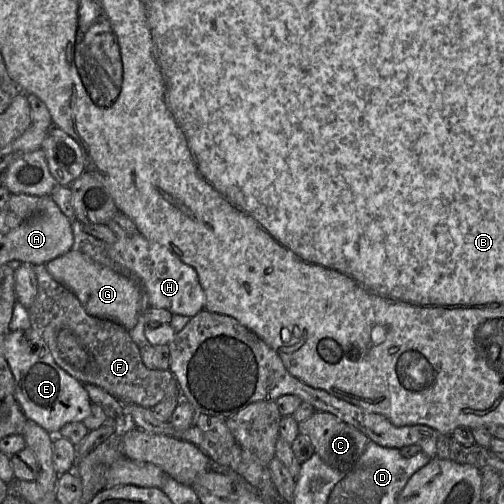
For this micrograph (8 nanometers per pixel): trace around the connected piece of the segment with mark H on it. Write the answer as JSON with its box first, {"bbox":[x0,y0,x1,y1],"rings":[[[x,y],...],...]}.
{"bbox":[106,233,205,319],"rings":[[[138,233],[106,245],[106,253],[117,265],[124,268],[116,270],[119,275],[129,276],[138,284],[140,290],[142,282],[152,308],[164,308],[172,315],[188,316],[190,319],[204,309],[205,294],[197,272],[193,267],[183,263],[167,247]]]}

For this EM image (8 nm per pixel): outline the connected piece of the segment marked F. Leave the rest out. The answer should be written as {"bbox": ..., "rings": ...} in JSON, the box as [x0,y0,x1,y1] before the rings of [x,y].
{"bbox":[28,265,181,409],"rings":[[[44,265],[34,266],[37,294],[28,309],[31,330],[46,343],[56,364],[83,384],[96,385],[123,404],[152,409],[166,397],[181,396],[169,369],[147,369],[137,345],[120,324],[90,316],[72,291],[54,280]]]}

